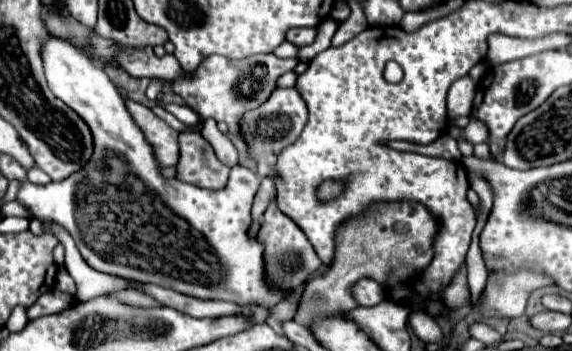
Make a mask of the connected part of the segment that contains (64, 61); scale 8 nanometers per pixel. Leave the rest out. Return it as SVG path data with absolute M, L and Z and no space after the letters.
M49 37L49 41L43 45L43 63L49 89L87 123L95 151L91 161L81 171L75 171L59 183L33 185L27 181L21 185L17 199L29 207L35 217L63 225L75 239L83 259L101 273L133 279L139 283L155 283L197 299L221 299L239 305L273 307L289 299L291 291L269 285L263 243L257 237L249 237L253 223L251 203L261 181L257 173L237 165L231 169L227 185L219 191L201 189L179 179L171 179L169 185L169 179L165 179L159 171L151 143L145 139L143 131L127 111L117 87L109 81L99 65L77 51L77 47L67 45L55 37Z

